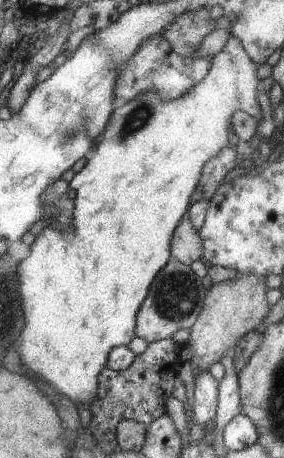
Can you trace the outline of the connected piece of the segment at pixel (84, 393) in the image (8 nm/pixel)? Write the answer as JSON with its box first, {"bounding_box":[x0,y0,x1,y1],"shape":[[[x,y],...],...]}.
{"bounding_box":[16,35,261,404],"shape":[[[230,35],[226,44],[224,44],[224,48],[212,56],[208,72],[206,72],[204,78],[198,80],[198,83],[194,84],[188,92],[184,92],[182,96],[172,98],[172,100],[160,100],[154,92],[146,90],[136,94],[136,97],[132,100],[119,104],[116,110],[112,112],[111,118],[108,119],[108,126],[100,134],[100,140],[98,140],[96,148],[93,148],[94,154],[86,158],[81,170],[74,173],[72,179],[67,182],[68,188],[75,192],[75,198],[72,200],[74,205],[71,213],[72,218],[70,217],[69,221],[66,222],[71,231],[64,231],[58,227],[52,230],[48,226],[44,226],[34,236],[30,250],[28,250],[28,256],[18,263],[16,282],[18,282],[18,296],[20,296],[22,316],[24,316],[24,328],[20,332],[20,346],[18,346],[20,364],[28,372],[36,374],[44,384],[54,388],[58,394],[68,396],[68,400],[73,403],[88,404],[92,400],[96,393],[96,378],[99,376],[99,372],[106,367],[108,354],[115,347],[126,346],[132,340],[132,336],[135,336],[136,312],[139,310],[140,304],[143,304],[143,300],[146,299],[146,294],[148,294],[155,276],[159,274],[159,271],[166,266],[167,260],[171,258],[171,236],[190,206],[189,198],[192,190],[196,189],[196,184],[199,183],[200,169],[207,160],[216,156],[216,152],[220,152],[220,148],[228,146],[228,133],[232,131],[230,124],[232,114],[234,112],[245,112],[259,122],[261,111],[256,96],[260,89],[260,80],[256,76],[256,69],[257,65],[252,62],[239,38]]]}

